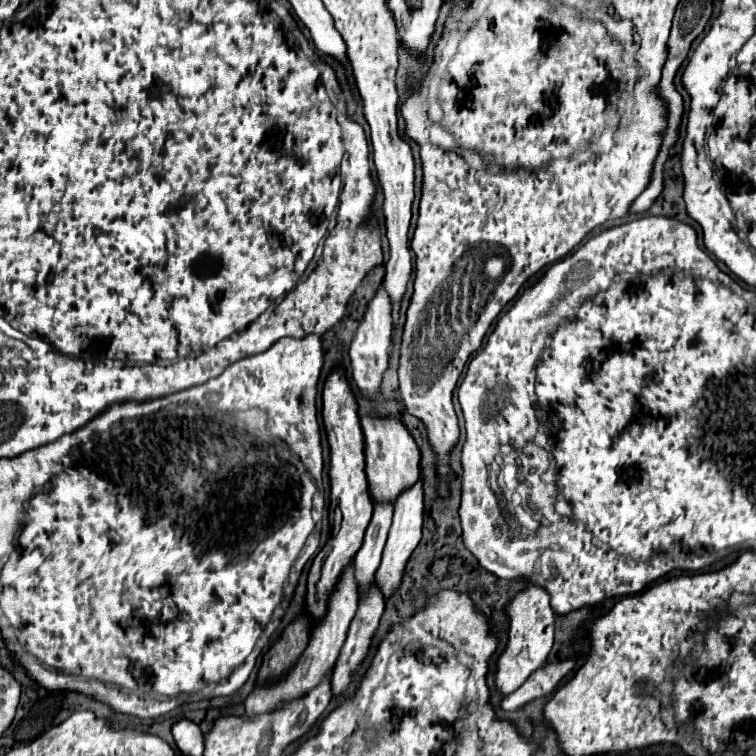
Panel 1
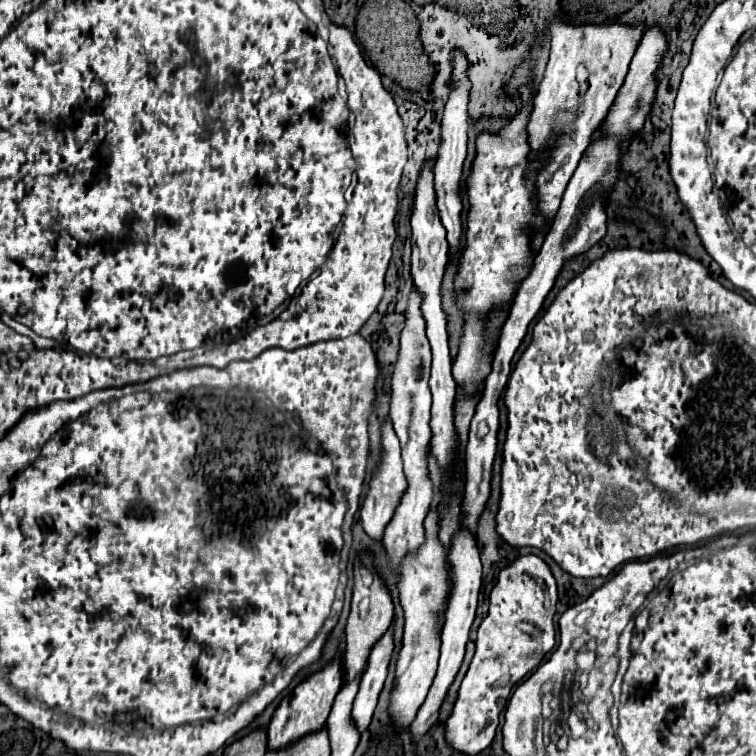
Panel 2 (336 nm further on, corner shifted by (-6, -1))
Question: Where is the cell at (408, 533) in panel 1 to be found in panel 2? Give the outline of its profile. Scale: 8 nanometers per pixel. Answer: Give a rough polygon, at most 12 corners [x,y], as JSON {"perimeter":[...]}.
{"perimeter":[[392,630],[370,654],[352,704],[362,734],[370,724],[392,654]]}

